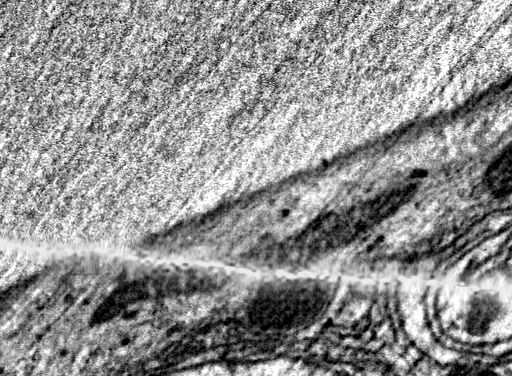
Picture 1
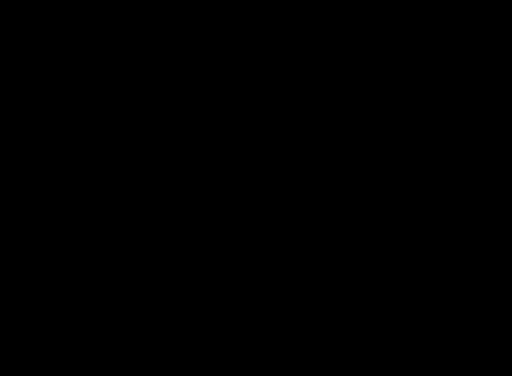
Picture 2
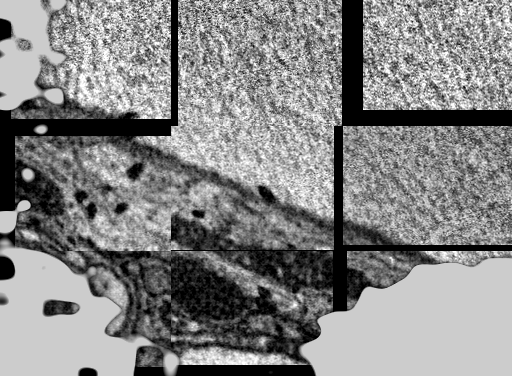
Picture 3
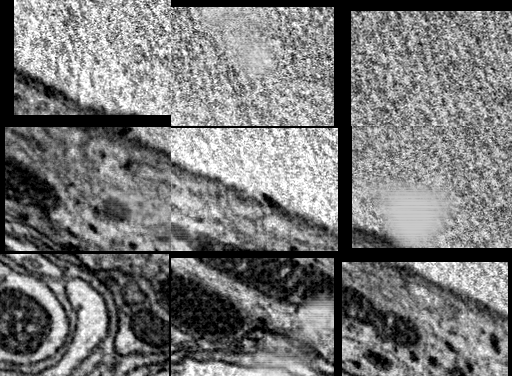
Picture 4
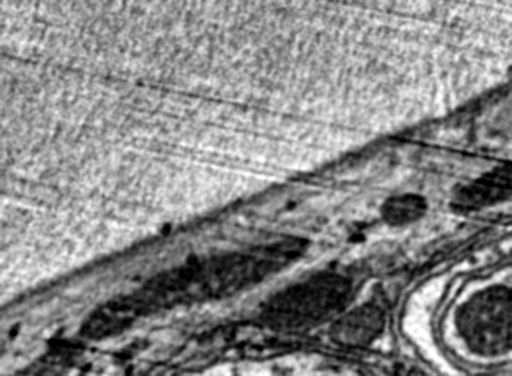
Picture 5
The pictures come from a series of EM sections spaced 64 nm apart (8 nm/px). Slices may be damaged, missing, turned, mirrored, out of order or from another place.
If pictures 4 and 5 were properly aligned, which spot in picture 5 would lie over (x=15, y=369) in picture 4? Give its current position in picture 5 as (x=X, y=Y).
(x=494, y=367)

